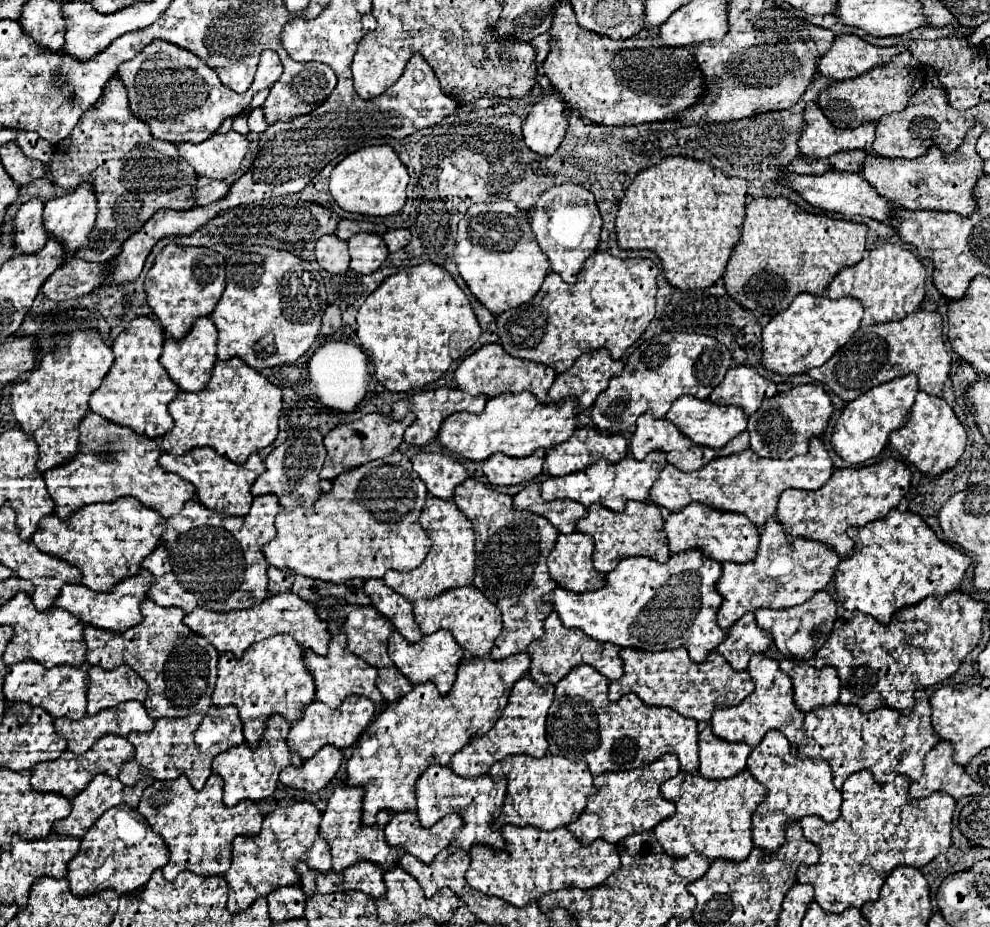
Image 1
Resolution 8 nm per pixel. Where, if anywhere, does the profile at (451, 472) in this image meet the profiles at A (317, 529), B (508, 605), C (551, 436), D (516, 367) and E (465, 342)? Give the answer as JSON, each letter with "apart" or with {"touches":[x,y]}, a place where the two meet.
{"A":{"touches":[418,475]},"B":{"touches":[457,485]},"C":{"touches":[454,454]},"D":"apart","E":"apart"}

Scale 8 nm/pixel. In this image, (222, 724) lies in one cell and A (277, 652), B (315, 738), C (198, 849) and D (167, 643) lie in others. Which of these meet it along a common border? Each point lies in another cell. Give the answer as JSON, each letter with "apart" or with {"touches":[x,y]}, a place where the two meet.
{"A":{"touches":[238,713]},"B":"apart","C":{"touches":[188,781]},"D":{"touches":[184,716]}}

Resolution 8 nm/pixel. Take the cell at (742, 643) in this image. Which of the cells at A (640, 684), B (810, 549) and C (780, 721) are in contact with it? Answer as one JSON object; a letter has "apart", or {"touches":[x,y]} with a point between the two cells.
{"A":{"touches":[728,662]},"B":{"touches":[739,618]},"C":{"touches":[751,657]}}

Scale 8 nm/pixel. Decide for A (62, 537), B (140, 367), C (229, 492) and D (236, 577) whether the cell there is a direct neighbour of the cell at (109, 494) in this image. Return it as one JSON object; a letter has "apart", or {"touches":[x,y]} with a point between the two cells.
{"A":{"touches":[109,501]},"B":{"touches":[120,424]},"C":{"touches":[176,474]},"D":{"touches":[183,507]}}

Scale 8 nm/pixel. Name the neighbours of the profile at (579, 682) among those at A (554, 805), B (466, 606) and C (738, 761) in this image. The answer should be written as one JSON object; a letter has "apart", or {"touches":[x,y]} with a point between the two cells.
{"A":{"touches":[574,760]},"B":"apart","C":{"touches":[698,752]}}

